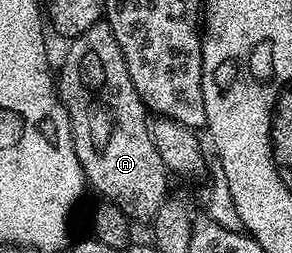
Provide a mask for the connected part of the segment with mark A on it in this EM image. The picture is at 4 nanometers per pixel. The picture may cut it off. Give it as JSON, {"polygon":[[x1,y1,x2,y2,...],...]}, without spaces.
{"polygon":[[105,21,97,22,93,29,85,29,71,40,69,55,65,63,57,71,59,100,65,105,71,122,71,136,77,157,81,161,84,180,100,191,102,198,108,203,117,205,132,221,154,219,157,209,168,198,167,166,161,161,157,149,153,149,153,137,149,137,149,111,143,106,143,98,133,89,133,77,129,77,129,69,125,65,125,57,121,53,121,45,117,45,117,37,113,37,113,29]]}

